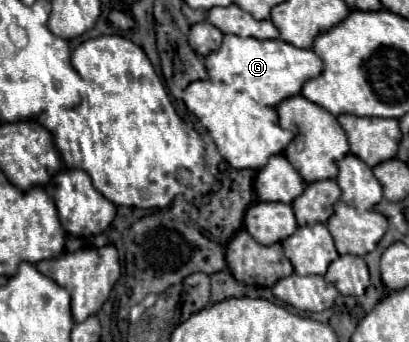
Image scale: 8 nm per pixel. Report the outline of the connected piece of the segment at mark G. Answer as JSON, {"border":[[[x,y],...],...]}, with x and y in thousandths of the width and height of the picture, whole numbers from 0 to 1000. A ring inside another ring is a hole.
{"border":[[[548,102],[538,149],[523,149],[513,167],[504,167],[504,208],[523,237],[606,272],[626,301],[675,313],[699,284],[729,278],[753,231],[787,213],[787,173],[763,143],[729,143],[689,114],[636,120],[621,108]]]}

